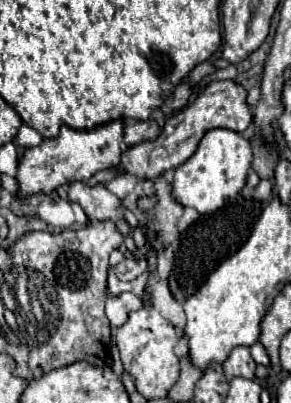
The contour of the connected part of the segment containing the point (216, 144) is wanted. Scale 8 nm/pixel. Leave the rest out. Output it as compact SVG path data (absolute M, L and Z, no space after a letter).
M226 128L210 130L200 140L194 156L176 168L172 180L172 198L184 208L194 208L198 214L212 214L225 206L228 200L233 202L236 199L246 182L250 164L252 146L242 134Z

